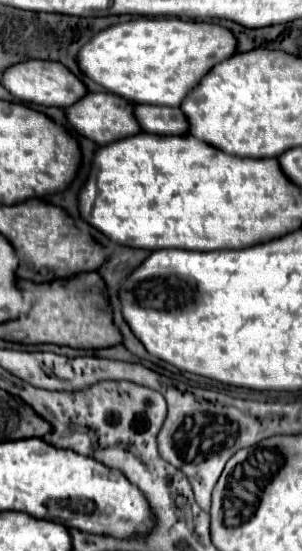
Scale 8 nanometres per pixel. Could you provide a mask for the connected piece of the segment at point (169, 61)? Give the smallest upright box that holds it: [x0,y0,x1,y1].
[79,18,237,106]

